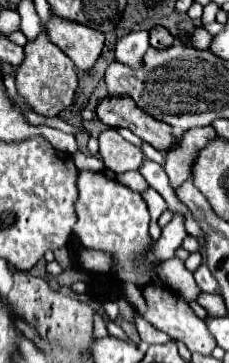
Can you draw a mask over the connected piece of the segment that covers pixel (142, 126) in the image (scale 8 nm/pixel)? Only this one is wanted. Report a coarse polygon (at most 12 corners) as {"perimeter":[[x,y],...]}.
{"perimeter":[[107,97],[97,117],[125,127],[159,151],[177,145],[173,127],[141,111],[131,97]]}

